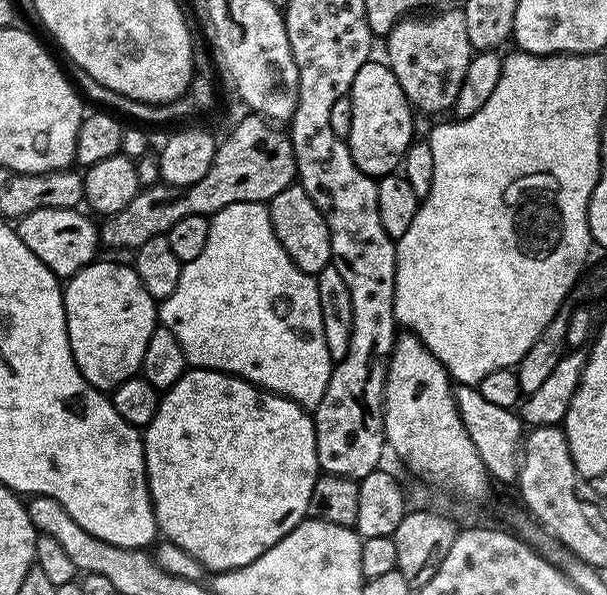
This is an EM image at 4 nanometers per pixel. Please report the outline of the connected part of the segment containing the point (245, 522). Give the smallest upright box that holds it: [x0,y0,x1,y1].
[142,368,320,573]

